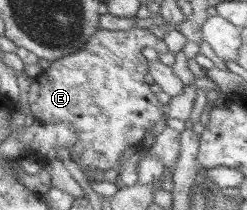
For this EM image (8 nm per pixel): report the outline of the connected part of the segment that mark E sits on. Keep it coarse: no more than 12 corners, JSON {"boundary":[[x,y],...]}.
{"boundary":[[97,29],[29,86],[32,116],[75,129],[72,160],[116,170],[161,118],[195,90],[162,104],[145,81],[163,39]]}

